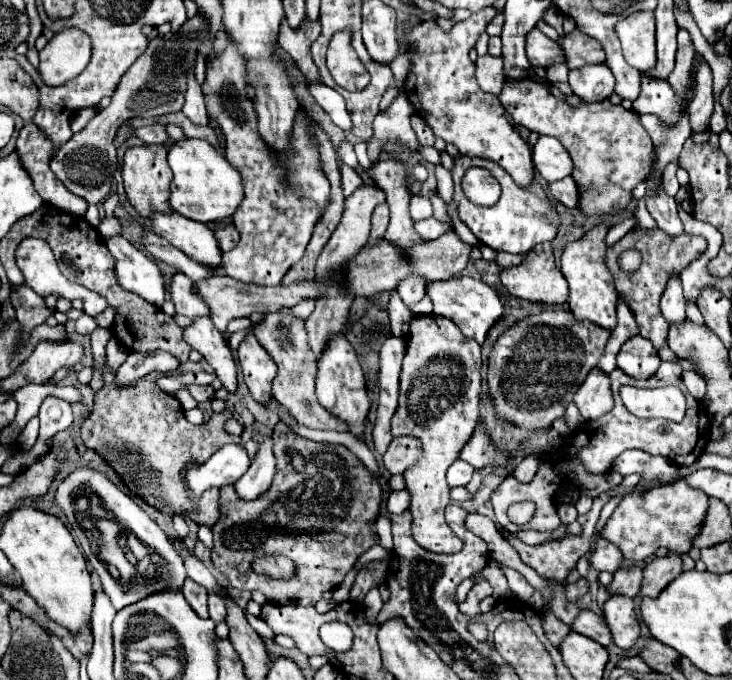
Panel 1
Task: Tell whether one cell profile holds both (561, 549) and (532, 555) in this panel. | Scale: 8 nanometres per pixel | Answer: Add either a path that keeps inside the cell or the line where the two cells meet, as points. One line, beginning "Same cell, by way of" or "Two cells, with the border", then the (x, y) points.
Same cell, by way of (546, 550)

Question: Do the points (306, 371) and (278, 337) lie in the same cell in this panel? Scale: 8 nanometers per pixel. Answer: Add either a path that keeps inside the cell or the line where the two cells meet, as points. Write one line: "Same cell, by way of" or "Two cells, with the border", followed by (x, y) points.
Same cell, by way of (294, 358)

